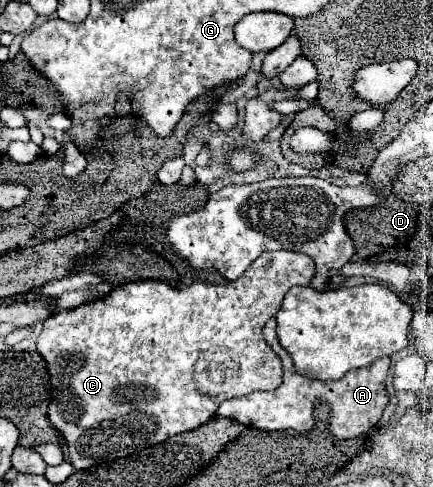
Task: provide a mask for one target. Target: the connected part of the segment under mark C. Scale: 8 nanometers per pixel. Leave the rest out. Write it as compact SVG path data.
M265 251L251 263L251 267L245 271L245 275L239 277L239 281L227 283L227 285L211 285L207 281L195 281L187 289L173 289L161 281L137 281L127 283L121 289L115 289L109 297L85 303L71 311L61 311L53 317L49 317L43 323L43 331L37 337L37 351L47 361L47 369L51 371L51 405L49 405L49 419L59 429L59 433L67 439L69 449L69 461L75 465L75 469L87 469L95 463L105 463L113 459L121 459L127 455L133 455L145 447L151 447L155 443L165 441L167 437L179 435L183 431L191 431L207 423L215 417L217 405L225 401L227 397L241 397L255 389L273 391L281 383L281 359L275 355L275 351L265 343L263 339L263 325L275 317L275 313L281 307L281 301L285 293L295 285L311 285L311 279L315 277L315 263L309 255L303 253L291 253L291 251Z

